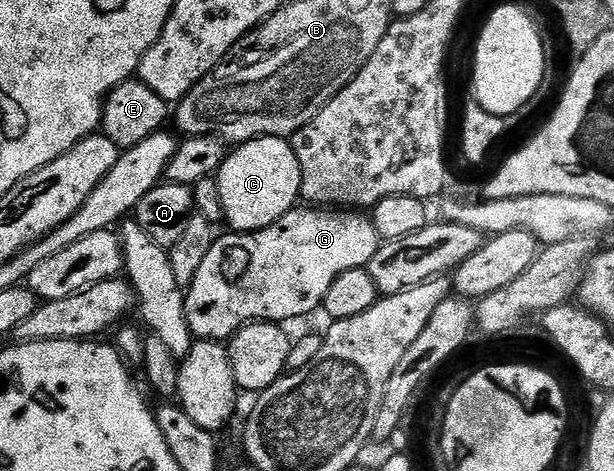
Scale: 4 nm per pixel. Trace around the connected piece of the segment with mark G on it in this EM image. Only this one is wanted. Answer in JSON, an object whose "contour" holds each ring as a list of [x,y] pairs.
{"contour":[[[294,207],[290,213],[283,215],[271,227],[260,229],[258,233],[238,233],[236,231],[226,232],[226,237],[218,236],[214,240],[211,251],[207,251],[207,259],[203,259],[203,263],[199,266],[199,275],[195,275],[195,279],[185,294],[185,318],[189,324],[189,329],[193,332],[194,338],[202,341],[216,341],[218,343],[228,342],[233,336],[239,332],[244,325],[252,325],[254,321],[267,321],[270,323],[286,323],[292,317],[305,317],[308,313],[313,313],[322,308],[325,303],[325,296],[331,283],[335,283],[335,279],[339,275],[343,275],[343,271],[351,271],[352,269],[364,269],[368,266],[370,259],[375,255],[379,244],[379,238],[372,220],[364,212],[361,211],[330,211],[325,207]]]}

